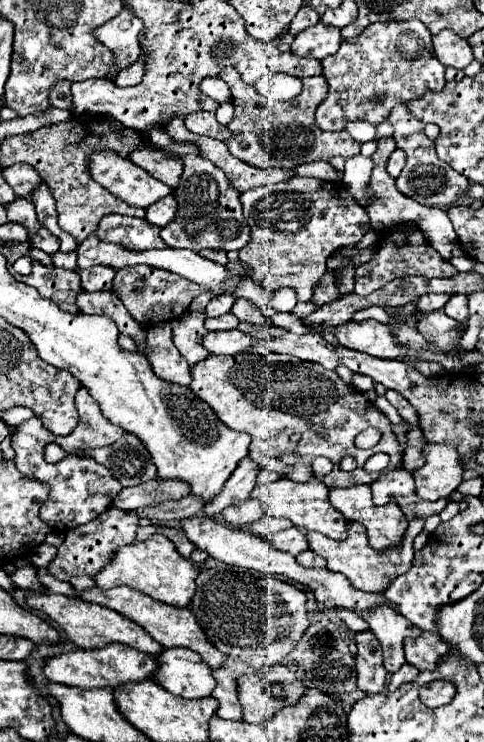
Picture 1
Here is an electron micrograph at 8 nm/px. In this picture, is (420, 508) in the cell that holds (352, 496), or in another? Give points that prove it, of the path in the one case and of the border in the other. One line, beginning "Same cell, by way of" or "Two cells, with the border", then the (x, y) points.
Two cells, with the border (370, 485), (375, 505), (382, 507), (393, 501), (405, 514), (408, 522)

